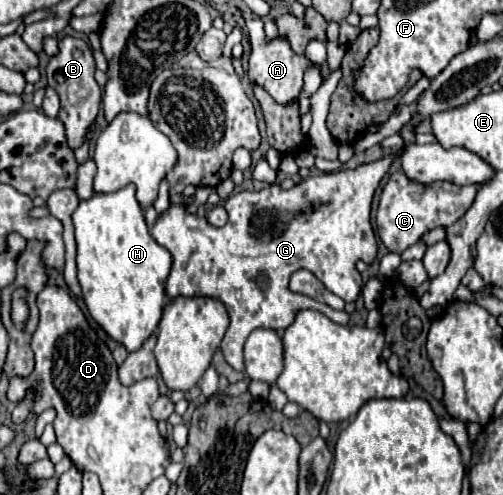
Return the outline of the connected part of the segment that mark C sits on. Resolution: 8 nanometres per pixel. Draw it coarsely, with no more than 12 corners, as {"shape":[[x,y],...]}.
{"shape":[[396,171],[376,215],[388,251],[450,227],[478,185],[424,185]]}

